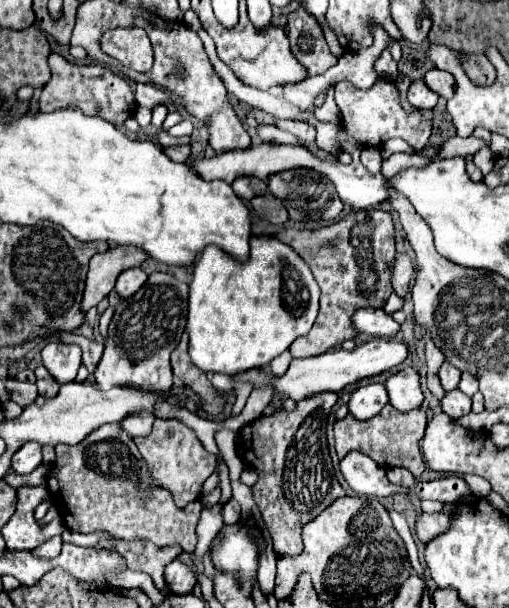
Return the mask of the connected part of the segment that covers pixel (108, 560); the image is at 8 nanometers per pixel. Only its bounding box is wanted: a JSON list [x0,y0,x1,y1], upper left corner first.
[50,544,124,584]

